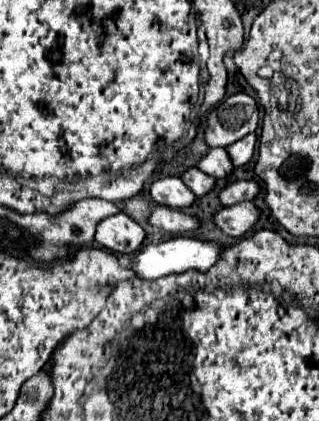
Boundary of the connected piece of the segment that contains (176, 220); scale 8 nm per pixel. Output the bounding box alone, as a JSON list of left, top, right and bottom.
[148,207,200,233]

